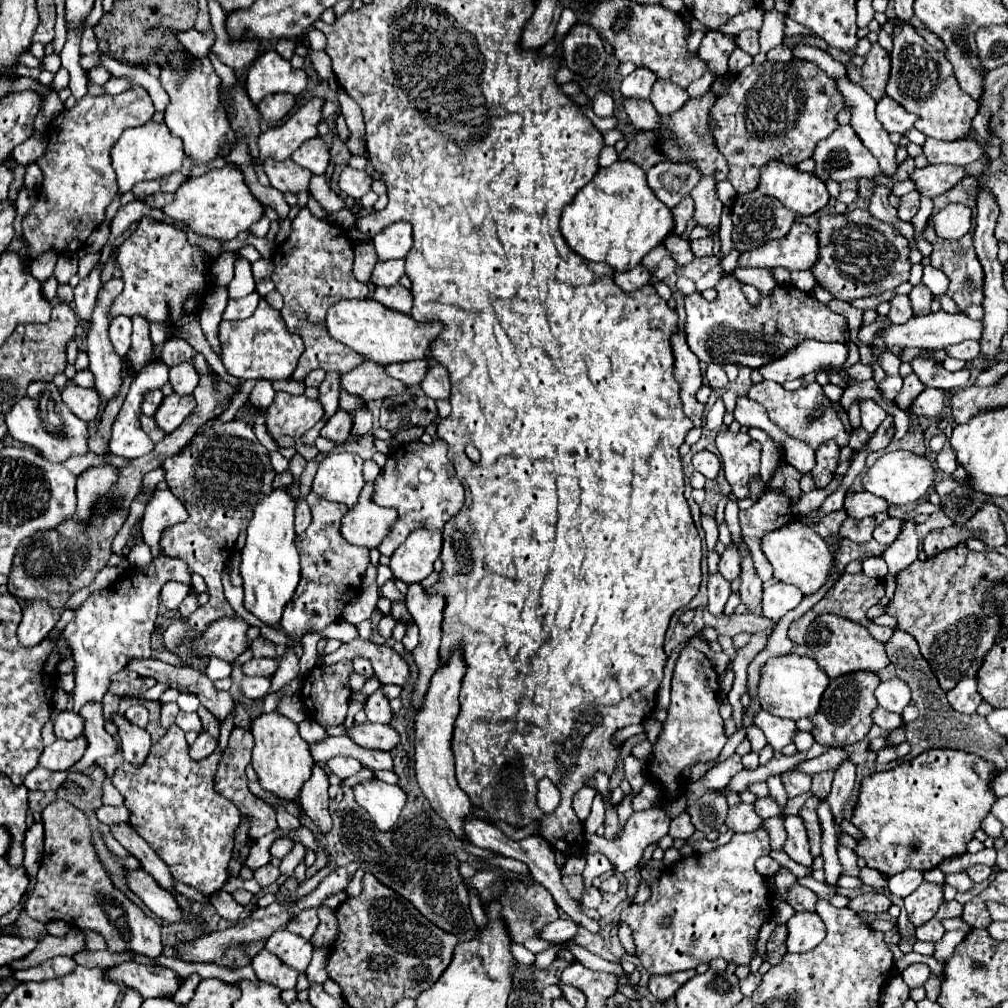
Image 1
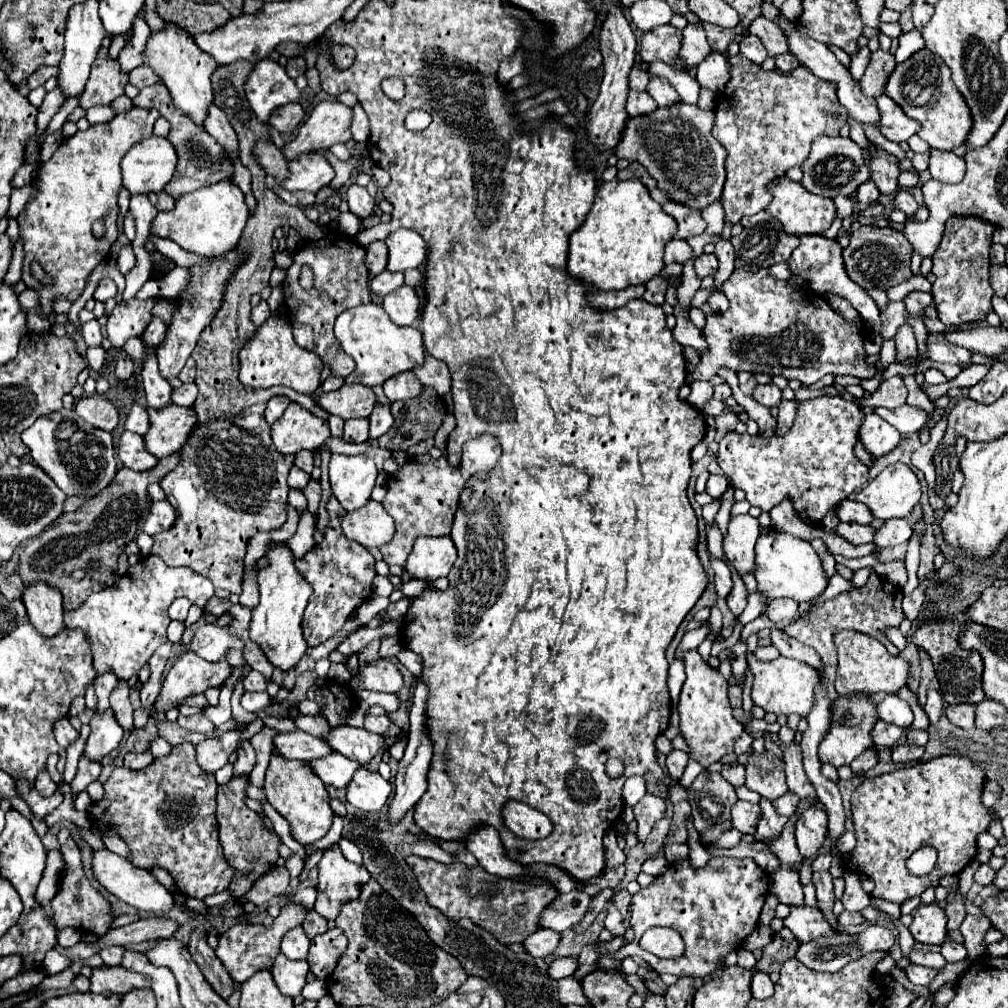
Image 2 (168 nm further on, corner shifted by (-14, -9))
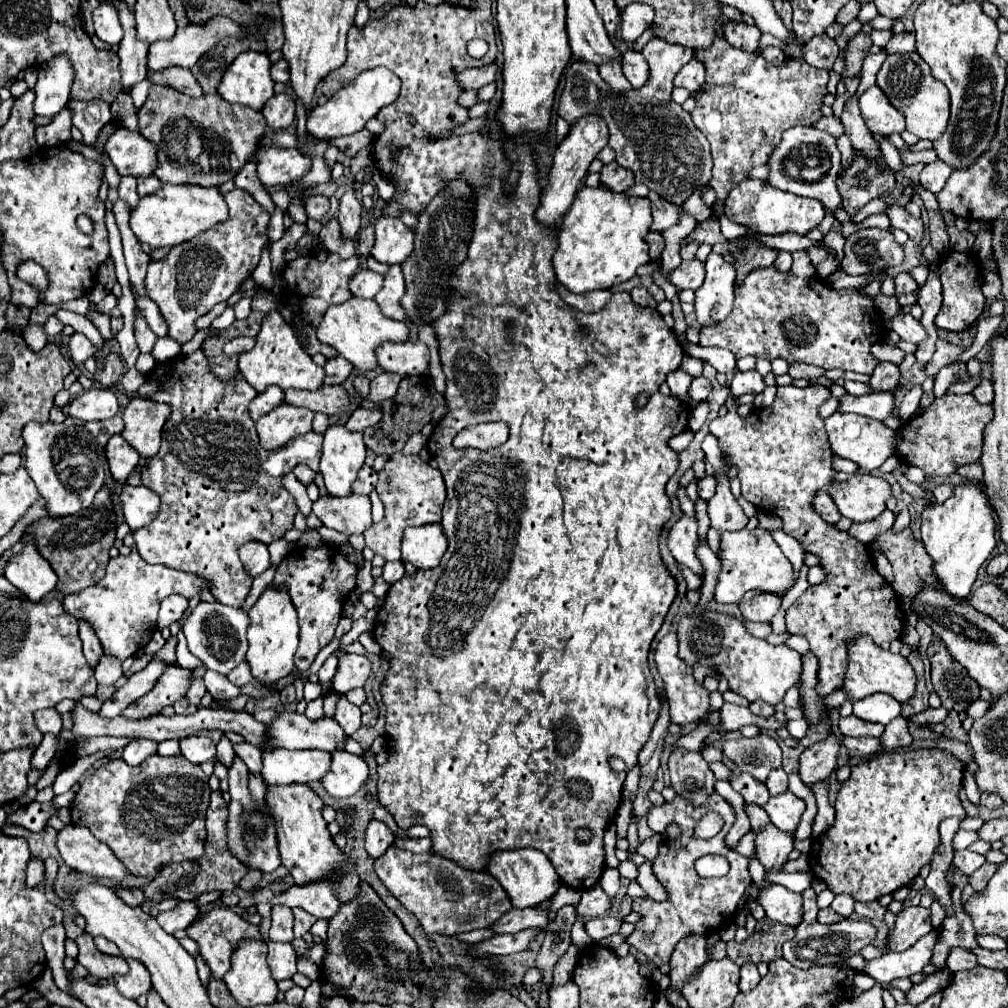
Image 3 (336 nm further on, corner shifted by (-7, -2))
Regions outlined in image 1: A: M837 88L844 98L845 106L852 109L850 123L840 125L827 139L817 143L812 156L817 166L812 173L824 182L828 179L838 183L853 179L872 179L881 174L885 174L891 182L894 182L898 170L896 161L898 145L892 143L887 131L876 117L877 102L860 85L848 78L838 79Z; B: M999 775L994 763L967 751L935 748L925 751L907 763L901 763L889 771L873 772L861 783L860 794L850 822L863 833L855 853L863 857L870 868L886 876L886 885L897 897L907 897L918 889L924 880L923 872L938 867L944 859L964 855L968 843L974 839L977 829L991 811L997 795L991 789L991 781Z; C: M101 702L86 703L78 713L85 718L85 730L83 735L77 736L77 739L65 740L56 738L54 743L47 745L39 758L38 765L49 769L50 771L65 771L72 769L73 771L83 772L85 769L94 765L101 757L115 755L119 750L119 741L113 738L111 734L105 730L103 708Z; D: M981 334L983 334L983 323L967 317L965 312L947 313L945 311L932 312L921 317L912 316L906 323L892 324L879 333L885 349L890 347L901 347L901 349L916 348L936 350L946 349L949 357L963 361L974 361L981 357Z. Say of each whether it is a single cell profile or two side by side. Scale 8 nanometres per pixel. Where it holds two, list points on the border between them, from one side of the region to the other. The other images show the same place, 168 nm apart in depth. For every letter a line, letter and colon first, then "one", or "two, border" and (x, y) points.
A: two, border (850, 123), (860, 141), (878, 162), (882, 173)
B: two, border (922, 872), (918, 869), (903, 869), (886, 878)
C: two, border (83, 734), (86, 741), (84, 752), (69, 768)
D: two, border (979, 340), (966, 338), (961, 342), (949, 344), (945, 348)

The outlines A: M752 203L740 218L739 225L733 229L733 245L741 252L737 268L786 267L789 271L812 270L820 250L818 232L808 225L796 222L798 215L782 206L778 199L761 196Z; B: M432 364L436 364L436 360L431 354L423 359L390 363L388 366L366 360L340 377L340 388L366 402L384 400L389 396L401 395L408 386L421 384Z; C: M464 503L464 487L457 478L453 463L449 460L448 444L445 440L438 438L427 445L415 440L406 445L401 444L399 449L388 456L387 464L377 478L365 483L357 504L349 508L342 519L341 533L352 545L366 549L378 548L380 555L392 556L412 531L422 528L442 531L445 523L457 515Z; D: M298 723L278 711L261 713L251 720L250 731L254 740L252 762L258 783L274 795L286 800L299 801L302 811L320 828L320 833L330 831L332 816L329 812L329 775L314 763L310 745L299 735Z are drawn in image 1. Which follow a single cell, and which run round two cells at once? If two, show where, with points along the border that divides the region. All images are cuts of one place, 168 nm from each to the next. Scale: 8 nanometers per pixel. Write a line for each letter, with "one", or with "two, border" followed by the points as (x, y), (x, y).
A: two, border (796, 222), (783, 236), (776, 239), (772, 238), (759, 246), (741, 252)
B: two, border (386, 366), (385, 371), (388, 374), (408, 385)
C: two, border (374, 481), (372, 499), (382, 506), (390, 506), (397, 513), (395, 522), (378, 548)
D: two, border (314, 763), (311, 767), (310, 775), (299, 789), (297, 800)

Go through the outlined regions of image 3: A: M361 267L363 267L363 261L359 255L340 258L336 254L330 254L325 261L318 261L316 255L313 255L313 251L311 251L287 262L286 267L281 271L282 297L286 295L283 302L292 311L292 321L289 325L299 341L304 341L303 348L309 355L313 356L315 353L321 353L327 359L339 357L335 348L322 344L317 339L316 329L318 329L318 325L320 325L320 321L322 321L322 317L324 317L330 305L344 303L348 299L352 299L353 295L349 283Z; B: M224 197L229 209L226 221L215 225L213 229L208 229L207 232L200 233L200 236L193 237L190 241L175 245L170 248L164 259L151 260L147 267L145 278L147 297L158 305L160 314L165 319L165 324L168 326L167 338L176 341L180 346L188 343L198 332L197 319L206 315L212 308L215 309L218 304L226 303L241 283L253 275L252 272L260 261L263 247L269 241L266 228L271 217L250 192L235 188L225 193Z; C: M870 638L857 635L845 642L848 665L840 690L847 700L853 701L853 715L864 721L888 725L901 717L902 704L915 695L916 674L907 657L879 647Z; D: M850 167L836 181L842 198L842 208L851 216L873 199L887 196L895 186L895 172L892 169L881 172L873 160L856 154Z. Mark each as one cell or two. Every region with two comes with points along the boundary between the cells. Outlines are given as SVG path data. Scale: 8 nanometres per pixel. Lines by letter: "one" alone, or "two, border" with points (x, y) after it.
A: one
B: one
C: two, border (853, 702), (873, 692), (886, 692), (901, 704)
D: one

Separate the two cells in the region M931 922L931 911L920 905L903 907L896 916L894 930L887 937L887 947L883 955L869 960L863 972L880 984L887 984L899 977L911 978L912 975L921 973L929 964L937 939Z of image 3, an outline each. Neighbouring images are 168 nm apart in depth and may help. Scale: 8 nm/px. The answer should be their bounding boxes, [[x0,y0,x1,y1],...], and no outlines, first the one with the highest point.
[[887,905,933,951],[863,930,937,984]]

